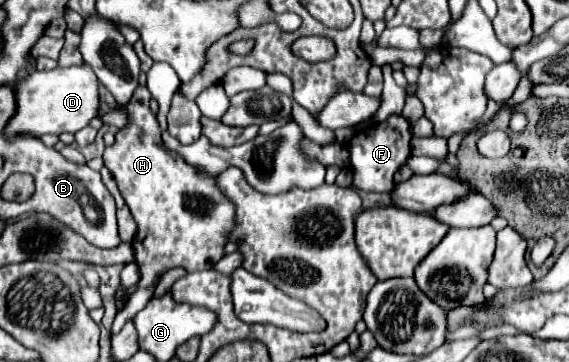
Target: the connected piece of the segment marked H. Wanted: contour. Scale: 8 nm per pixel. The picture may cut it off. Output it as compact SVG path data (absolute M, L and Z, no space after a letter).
M140 85L126 107L130 113L130 123L116 133L112 147L104 151L104 165L114 175L118 189L138 223L138 233L134 237L134 255L140 267L138 287L152 287L166 271L174 267L184 267L188 273L212 269L224 257L224 245L234 229L234 209L236 205L218 189L216 175L206 175L198 167L190 165L182 155L164 147L160 137L160 125L156 115L150 111L150 93L146 85Z

